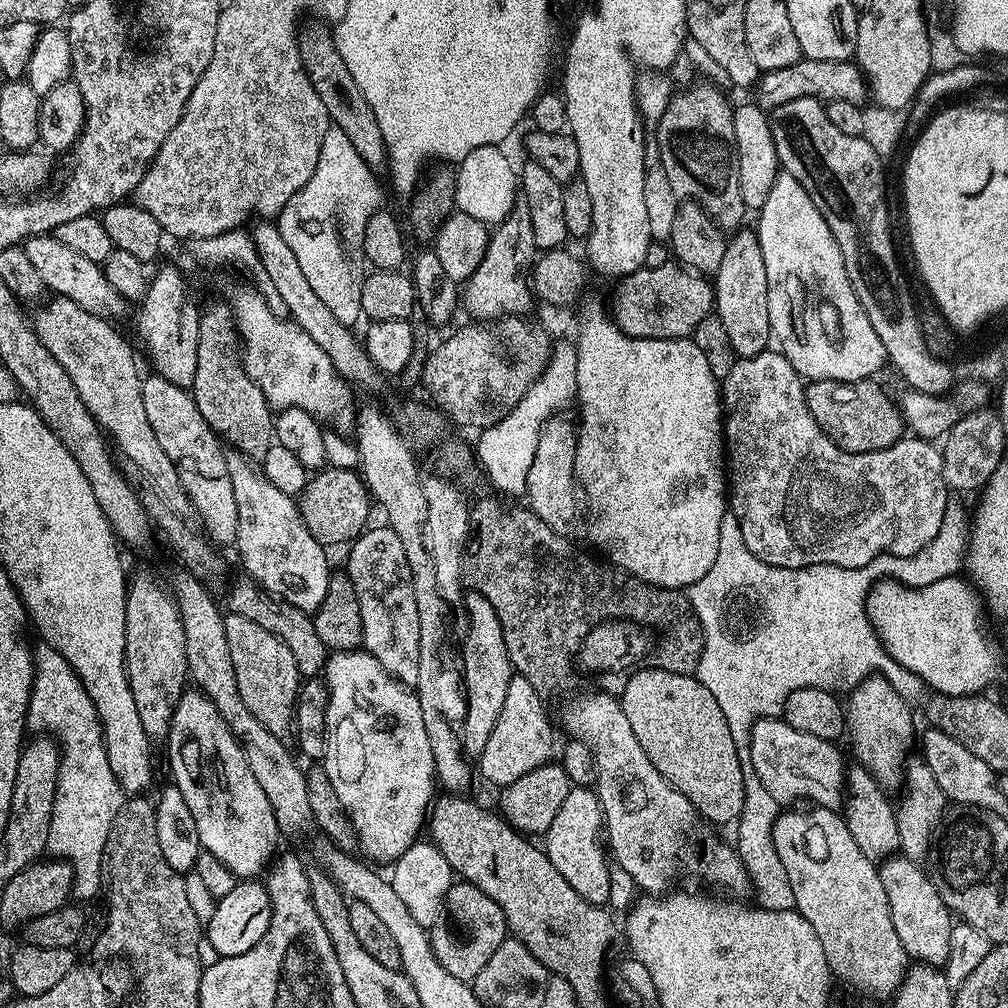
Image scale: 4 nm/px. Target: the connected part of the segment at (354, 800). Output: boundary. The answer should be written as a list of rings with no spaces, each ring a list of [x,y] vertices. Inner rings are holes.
[[[363,650],[331,653],[328,657],[328,663],[324,665],[322,679],[328,686],[328,709],[326,710],[326,726],[324,727],[328,732],[328,741],[326,742],[322,767],[326,770],[328,780],[334,782],[334,790],[338,794],[338,799],[342,802],[346,814],[352,819],[359,851],[361,853],[364,851],[369,856],[369,858],[367,857],[369,861],[388,860],[387,862],[395,862],[410,845],[417,843],[419,836],[416,835],[422,832],[425,827],[434,793],[438,788],[434,754],[430,750],[430,738],[426,738],[426,722],[422,722],[420,700],[411,687],[401,684],[399,680],[391,676],[382,666],[382,662],[378,662],[378,658],[374,658],[369,652]]]

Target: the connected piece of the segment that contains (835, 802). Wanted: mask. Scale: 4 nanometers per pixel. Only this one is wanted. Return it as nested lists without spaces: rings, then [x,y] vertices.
[[[769,718],[759,720],[752,727],[747,763],[751,775],[760,779],[762,786],[774,794],[781,806],[795,805],[792,804],[795,800],[808,800],[804,802],[817,808],[836,810],[844,803],[846,775],[844,756],[836,747],[831,740],[814,738],[814,734],[802,734],[802,730],[794,730],[794,726],[782,718]]]

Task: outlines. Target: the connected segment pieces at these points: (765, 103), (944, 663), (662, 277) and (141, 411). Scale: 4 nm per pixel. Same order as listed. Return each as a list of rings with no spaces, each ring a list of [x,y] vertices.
[[[801,58],[794,66],[782,66],[782,70],[770,70],[763,73],[754,85],[755,103],[765,110],[782,106],[782,102],[794,102],[794,98],[814,98],[821,102],[841,100],[858,105],[869,99],[868,82],[864,73],[852,60],[838,62],[822,62],[821,60],[805,60]]]
[[[953,574],[921,588],[910,588],[895,578],[881,578],[872,585],[864,609],[884,648],[906,670],[918,674],[933,693],[941,696],[974,696],[987,693],[988,687],[1004,672],[1004,652],[1000,644],[988,633],[984,621],[986,609],[977,589],[967,579]]]
[[[669,262],[657,269],[639,268],[619,281],[610,315],[627,336],[643,340],[683,340],[691,337],[702,318],[713,315],[713,281],[707,275]]]
[[[53,295],[51,299],[49,304],[39,305],[41,308],[37,310],[36,318],[34,317],[34,327],[38,338],[42,346],[46,346],[46,350],[50,350],[50,354],[58,358],[58,366],[62,366],[66,374],[70,374],[70,382],[74,382],[82,402],[90,410],[90,414],[101,429],[110,437],[111,443],[119,449],[130,436],[154,434],[154,428],[150,426],[150,420],[146,418],[146,408],[142,406],[142,394],[140,393],[142,372],[136,369],[136,356],[132,353],[131,346],[120,337],[119,332],[110,325],[113,323],[105,317],[95,316],[82,310],[78,302],[65,296]]]

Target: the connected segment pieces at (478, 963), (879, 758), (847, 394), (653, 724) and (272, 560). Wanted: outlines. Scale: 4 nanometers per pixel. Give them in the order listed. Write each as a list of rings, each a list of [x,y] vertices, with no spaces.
[[[456,882],[453,883],[448,897],[444,900],[444,908],[440,911],[438,922],[430,930],[430,935],[432,949],[438,962],[442,962],[443,968],[448,973],[454,974],[454,978],[462,978],[466,982],[471,982],[478,974],[482,974],[482,966],[486,966],[486,962],[490,962],[494,950],[498,950],[498,946],[502,946],[502,942],[509,935],[509,930],[506,918],[498,906],[498,902],[494,902],[494,898],[482,894],[482,890],[478,890],[478,886],[467,882]]]
[[[879,674],[868,677],[847,696],[846,732],[849,737],[852,735],[852,748],[860,759],[857,761],[880,783],[881,788],[899,789],[905,783],[905,764],[913,751],[909,701],[901,698],[891,682]]]
[[[872,378],[858,381],[813,380],[804,389],[804,393],[806,394],[806,406],[810,410],[810,414],[814,414],[814,422],[818,422],[820,429],[842,450],[846,450],[847,452],[877,452],[878,450],[888,448],[890,445],[898,443],[905,435],[906,425],[904,422],[904,415],[901,414],[897,401],[895,399],[891,400],[875,382],[876,380]]]
[[[639,667],[627,677],[624,689],[618,693],[622,710],[630,722],[630,730],[634,730],[634,738],[638,738],[638,746],[646,750],[646,758],[654,762],[658,774],[666,778],[690,802],[705,821],[713,820],[716,824],[728,824],[739,820],[744,801],[744,778],[746,768],[736,753],[736,743],[730,734],[730,726],[726,726],[726,718],[718,702],[706,686],[697,680],[695,675],[674,674],[661,668]]]
[[[235,450],[225,451],[224,457],[226,470],[230,470],[230,483],[234,486],[234,502],[238,506],[238,534],[234,548],[235,551],[240,551],[240,560],[248,571],[245,573],[272,595],[306,613],[315,613],[322,598],[326,598],[330,575],[328,556],[324,553],[327,552],[325,545],[319,544],[310,534],[310,530],[306,530],[297,501],[285,489],[274,486],[274,482],[270,482],[253,461]]]

